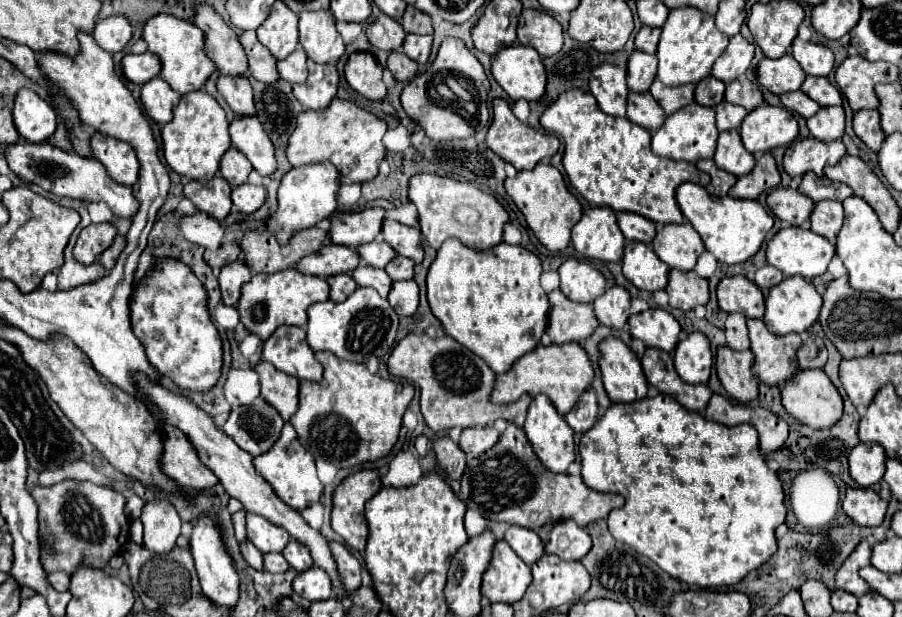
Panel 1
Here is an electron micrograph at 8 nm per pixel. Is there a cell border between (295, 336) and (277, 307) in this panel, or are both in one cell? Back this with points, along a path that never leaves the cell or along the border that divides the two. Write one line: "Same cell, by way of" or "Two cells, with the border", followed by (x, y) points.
Two cells, with the border (264, 342), (267, 339), (269, 339), (269, 337), (273, 335), (273, 333), (277, 330), (277, 327), (280, 327), (281, 325), (294, 325), (305, 329)

